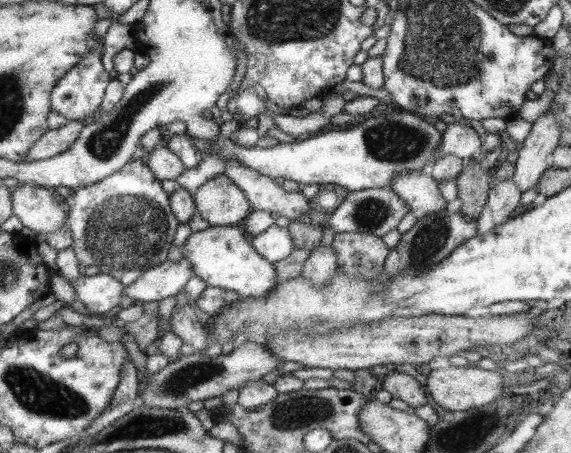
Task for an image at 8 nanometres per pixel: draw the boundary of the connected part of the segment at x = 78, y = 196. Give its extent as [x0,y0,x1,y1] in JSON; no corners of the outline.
[61,161,180,286]

